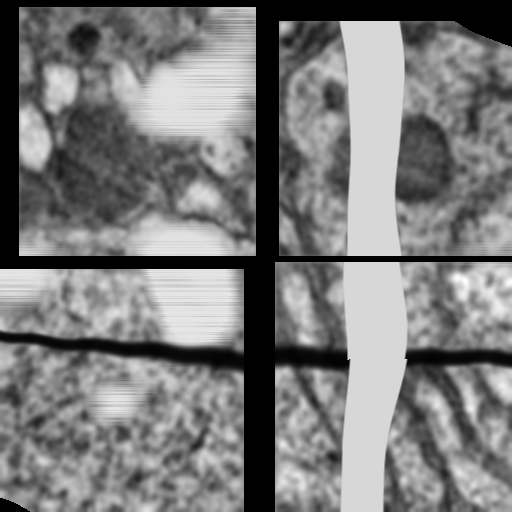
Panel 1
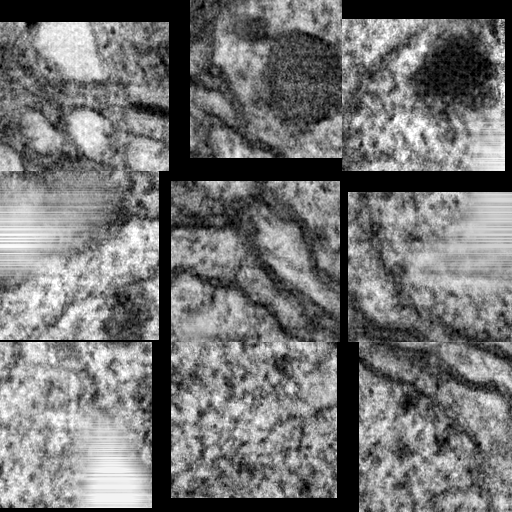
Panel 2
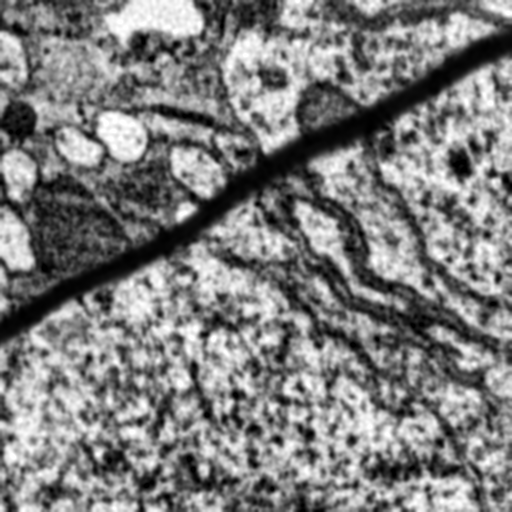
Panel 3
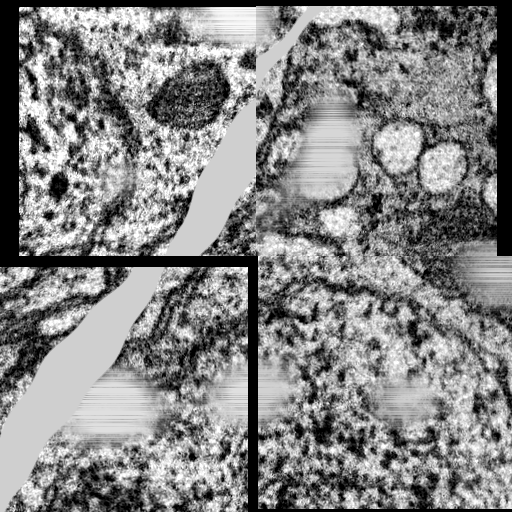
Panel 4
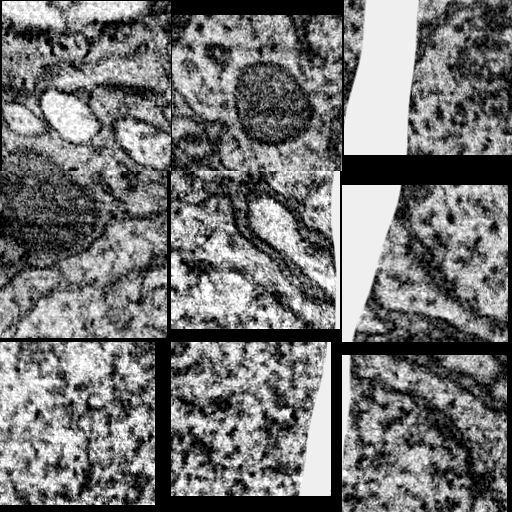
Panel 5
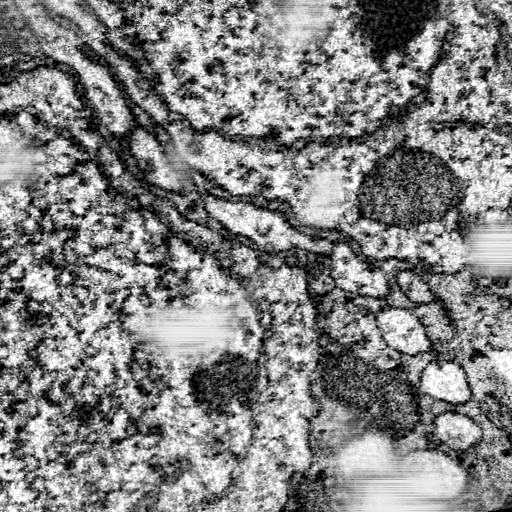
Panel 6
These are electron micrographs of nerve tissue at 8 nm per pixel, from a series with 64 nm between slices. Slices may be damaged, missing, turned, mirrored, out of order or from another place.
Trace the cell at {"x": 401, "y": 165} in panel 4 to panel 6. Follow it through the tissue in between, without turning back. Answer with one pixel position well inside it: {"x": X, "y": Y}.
{"x": 445, "y": 381}

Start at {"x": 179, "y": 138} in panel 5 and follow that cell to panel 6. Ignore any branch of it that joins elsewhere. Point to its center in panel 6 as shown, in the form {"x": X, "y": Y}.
{"x": 412, "y": 285}

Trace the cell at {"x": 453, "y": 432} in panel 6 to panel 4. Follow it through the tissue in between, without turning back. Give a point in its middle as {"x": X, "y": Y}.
{"x": 443, "y": 167}

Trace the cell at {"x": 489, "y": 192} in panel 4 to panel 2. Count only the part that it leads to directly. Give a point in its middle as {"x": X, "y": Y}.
{"x": 0, "y": 168}

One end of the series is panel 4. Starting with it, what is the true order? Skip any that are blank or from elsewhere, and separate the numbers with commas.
4, 3, 1, 5, 2, 6

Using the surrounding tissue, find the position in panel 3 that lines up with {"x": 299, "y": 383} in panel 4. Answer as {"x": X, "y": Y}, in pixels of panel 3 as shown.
{"x": 218, "y": 348}

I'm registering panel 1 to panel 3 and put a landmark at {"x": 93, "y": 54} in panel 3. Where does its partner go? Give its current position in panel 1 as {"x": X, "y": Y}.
{"x": 184, "y": 11}

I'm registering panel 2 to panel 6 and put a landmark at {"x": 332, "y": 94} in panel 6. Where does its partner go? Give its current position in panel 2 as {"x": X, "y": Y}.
{"x": 385, "y": 159}

